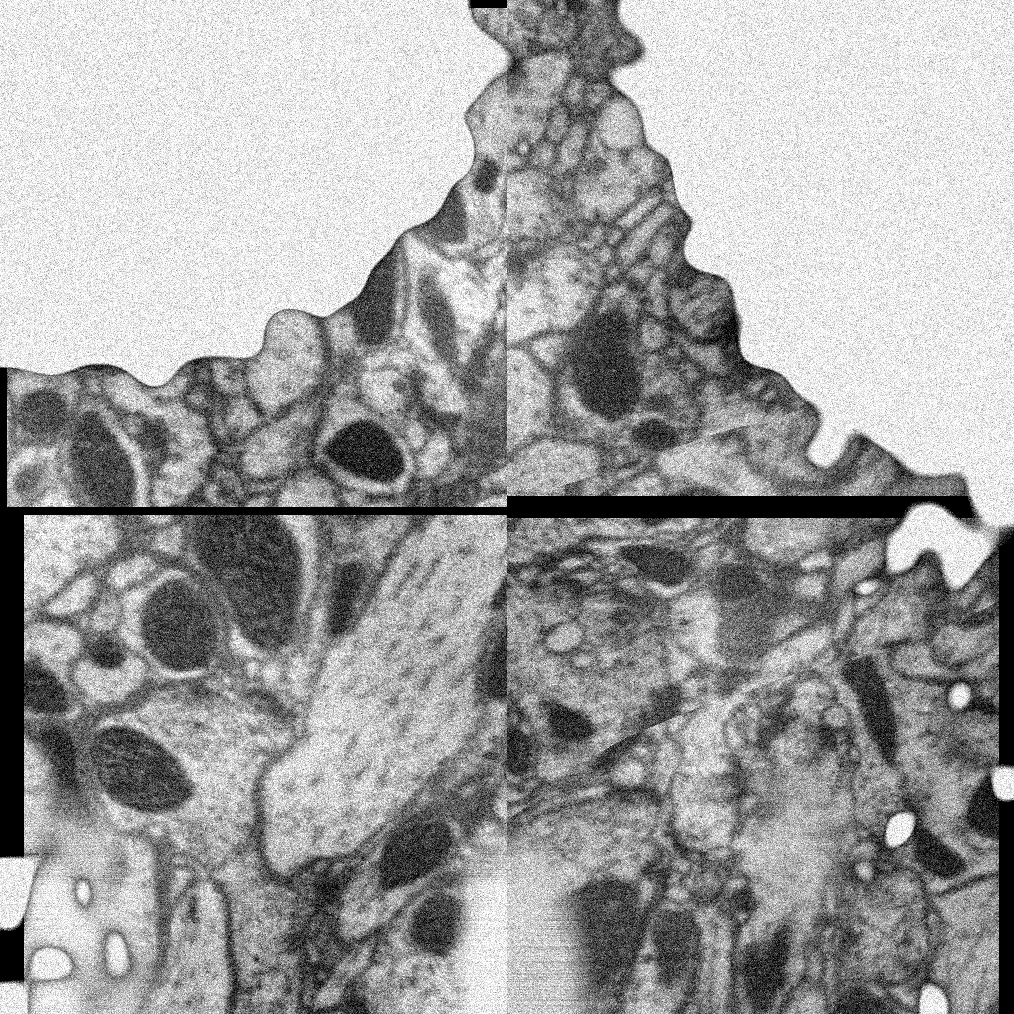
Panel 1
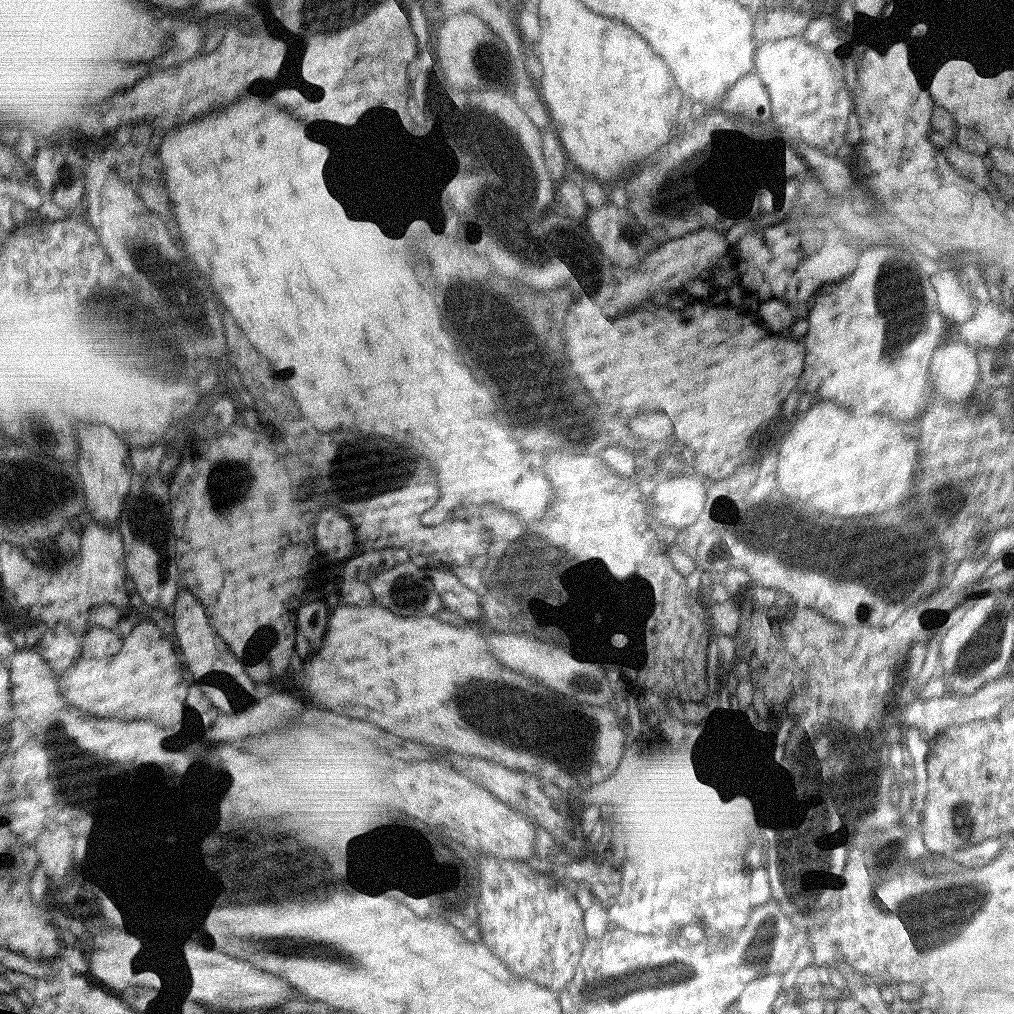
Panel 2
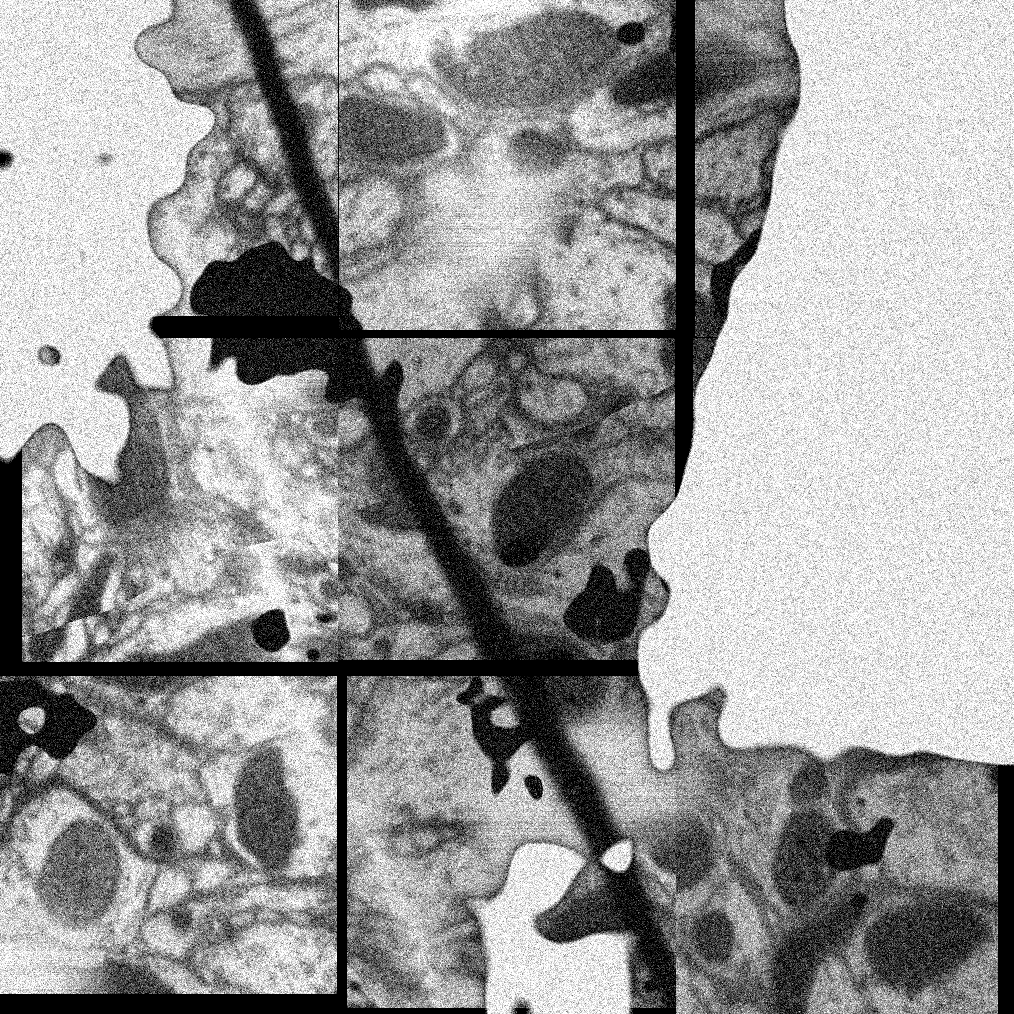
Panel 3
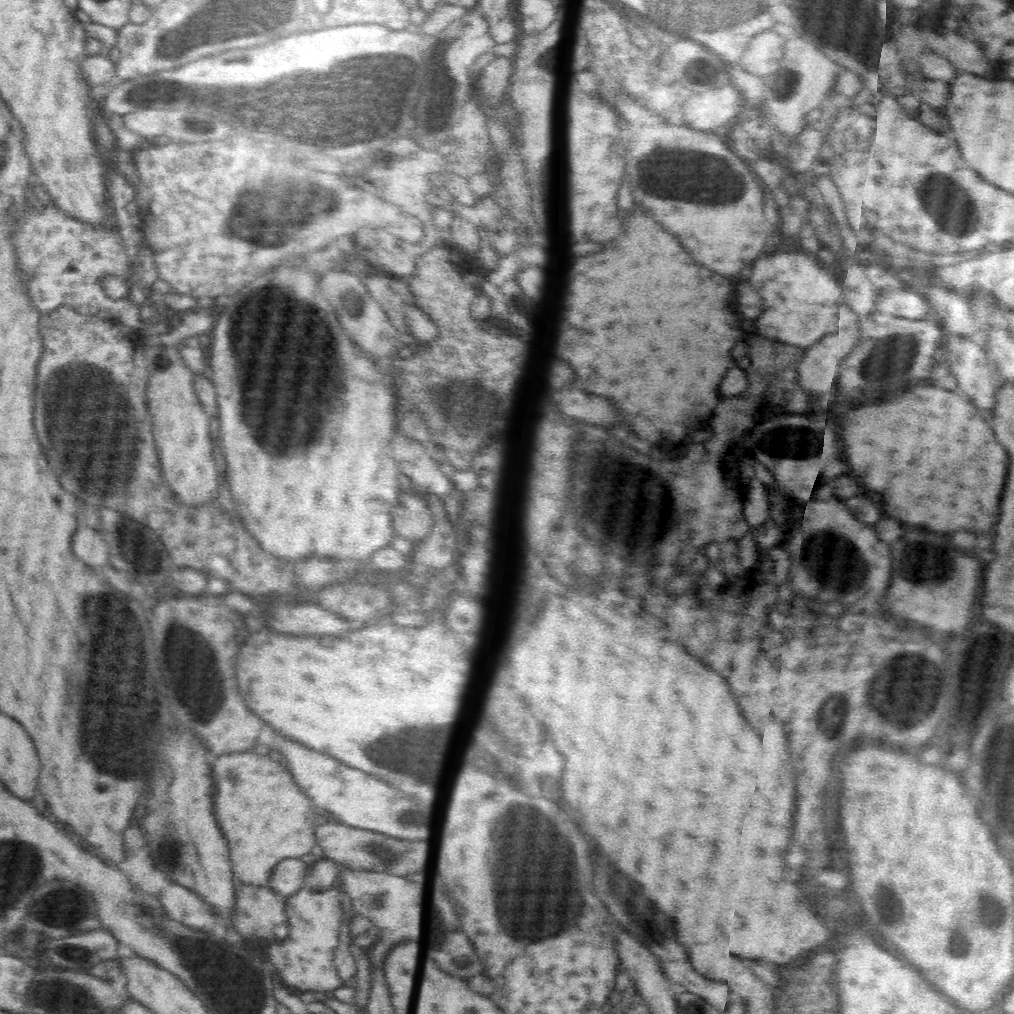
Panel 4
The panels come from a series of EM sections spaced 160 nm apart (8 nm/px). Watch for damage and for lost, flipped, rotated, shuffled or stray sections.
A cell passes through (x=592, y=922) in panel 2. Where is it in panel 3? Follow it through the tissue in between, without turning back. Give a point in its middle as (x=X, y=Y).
(x=236, y=185)

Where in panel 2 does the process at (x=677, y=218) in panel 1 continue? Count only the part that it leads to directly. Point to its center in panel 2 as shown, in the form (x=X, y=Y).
(x=836, y=175)

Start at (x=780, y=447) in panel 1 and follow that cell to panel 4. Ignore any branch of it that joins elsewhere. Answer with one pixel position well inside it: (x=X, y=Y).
(x=649, y=328)

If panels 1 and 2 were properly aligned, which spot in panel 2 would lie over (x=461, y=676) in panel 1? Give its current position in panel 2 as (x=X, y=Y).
(x=360, y=425)

